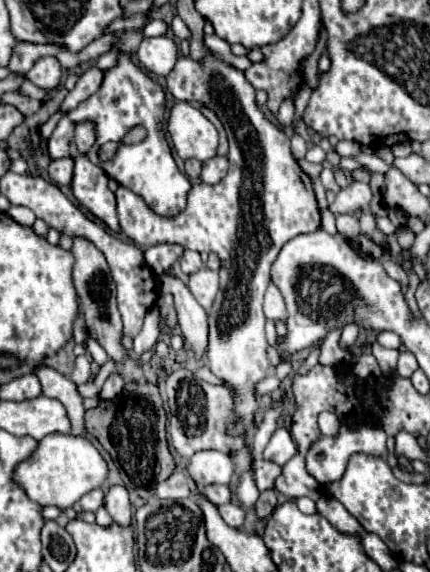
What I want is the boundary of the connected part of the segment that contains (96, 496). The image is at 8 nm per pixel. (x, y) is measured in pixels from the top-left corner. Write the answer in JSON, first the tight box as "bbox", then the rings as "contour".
{"bbox":[74,489,104,513],"contour":[[[92,489],[90,493],[86,493],[86,495],[74,505],[74,509],[76,509],[76,513],[80,513],[80,511],[94,511],[94,513],[96,513],[96,509],[102,507],[102,503],[104,503],[104,493],[102,493],[102,489]]]}

